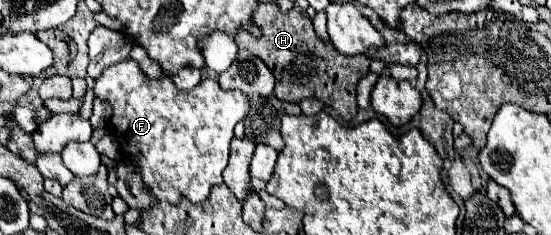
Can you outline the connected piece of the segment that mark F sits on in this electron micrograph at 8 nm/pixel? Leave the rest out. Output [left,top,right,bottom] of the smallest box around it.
[93,58,251,206]

